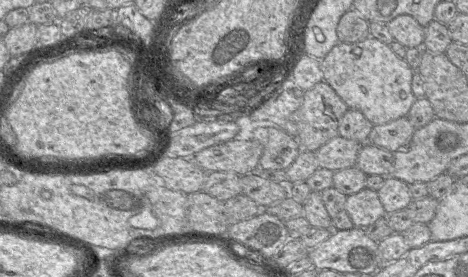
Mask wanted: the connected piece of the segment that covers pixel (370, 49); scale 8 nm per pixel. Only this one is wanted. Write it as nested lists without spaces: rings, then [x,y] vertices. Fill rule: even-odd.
[[[372,36],[354,43],[337,43],[320,60],[320,69],[323,80],[335,90],[348,108],[360,111],[373,126],[407,116],[416,100],[412,92],[414,70],[389,45]]]

